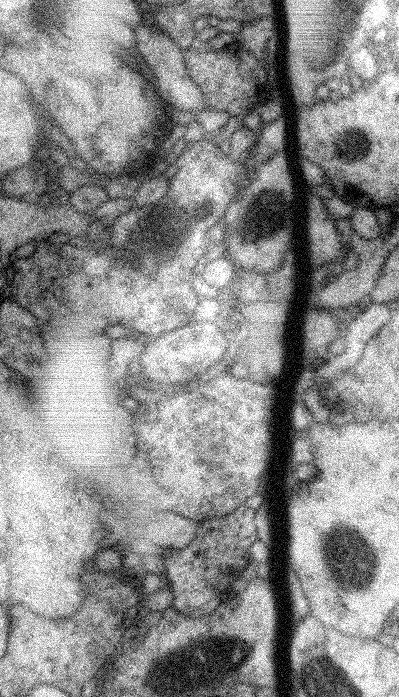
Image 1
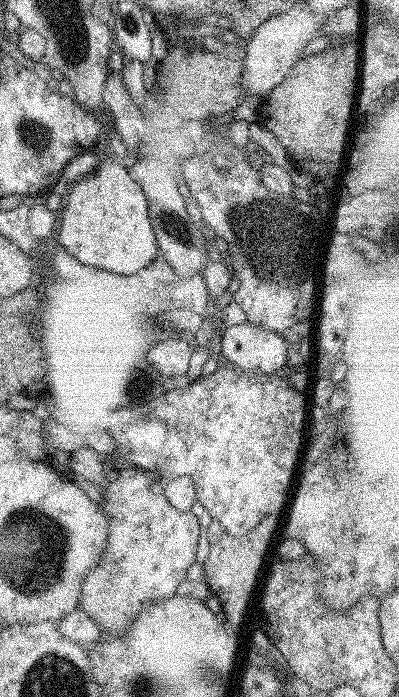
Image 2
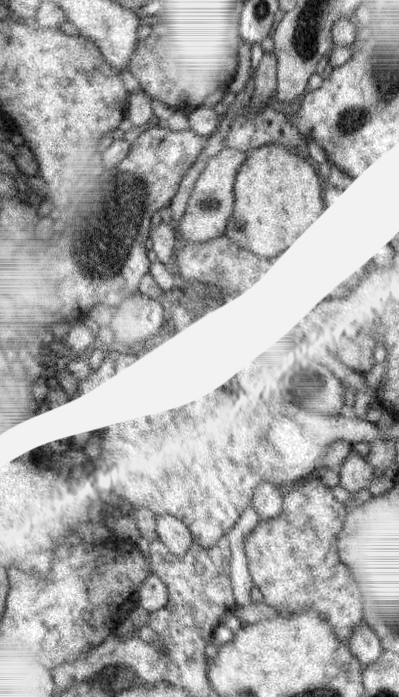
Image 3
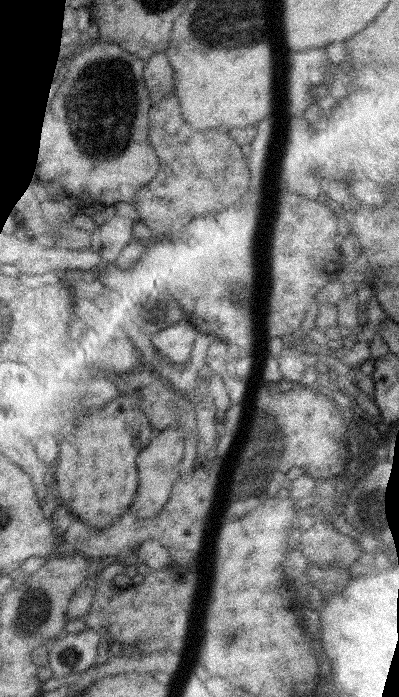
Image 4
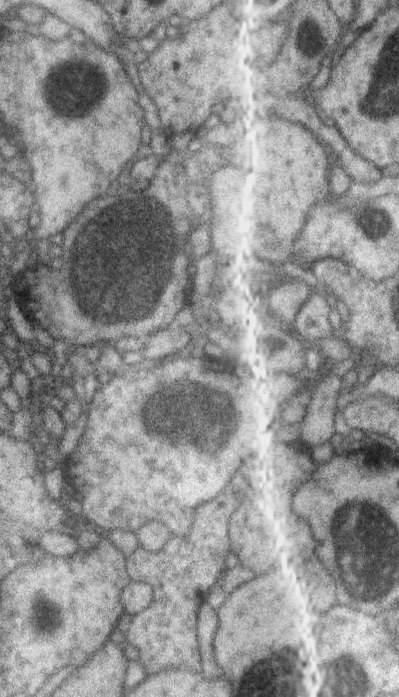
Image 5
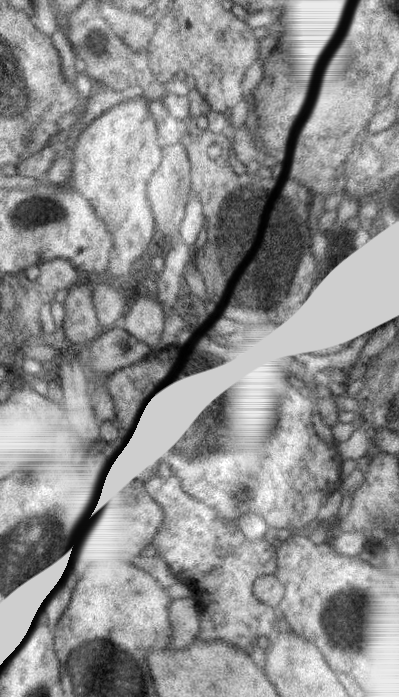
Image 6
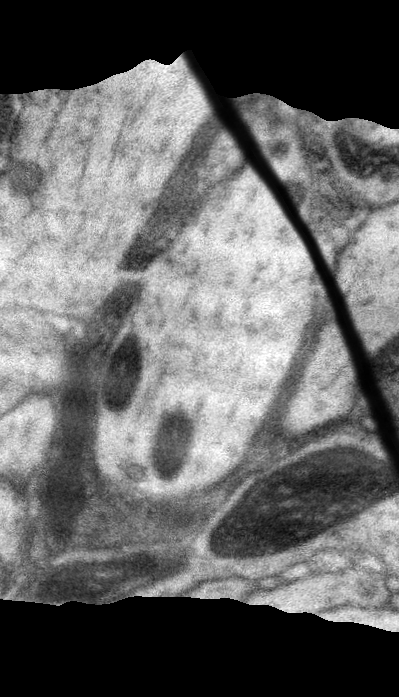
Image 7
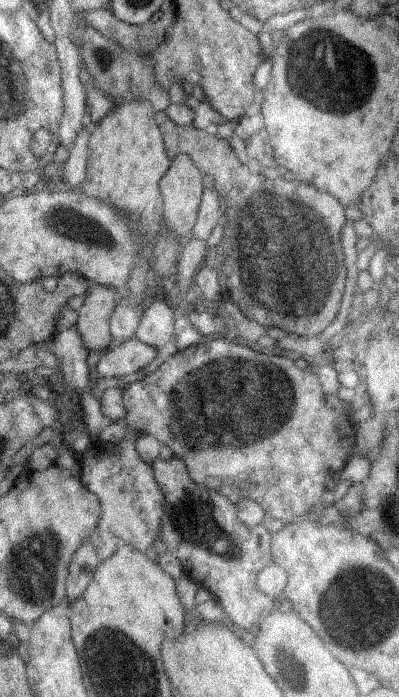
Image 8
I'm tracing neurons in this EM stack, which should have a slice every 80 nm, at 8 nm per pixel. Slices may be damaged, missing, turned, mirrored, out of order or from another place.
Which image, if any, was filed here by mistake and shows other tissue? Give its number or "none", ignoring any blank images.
7

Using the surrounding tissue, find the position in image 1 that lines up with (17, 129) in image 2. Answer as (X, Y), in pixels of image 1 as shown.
(375, 136)

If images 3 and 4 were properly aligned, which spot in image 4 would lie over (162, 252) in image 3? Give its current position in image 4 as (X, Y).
(208, 419)

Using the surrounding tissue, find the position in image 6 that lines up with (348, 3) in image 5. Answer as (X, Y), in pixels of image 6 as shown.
(49, 8)

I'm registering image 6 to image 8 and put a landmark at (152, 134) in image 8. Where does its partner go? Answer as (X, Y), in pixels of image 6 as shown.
(154, 119)

